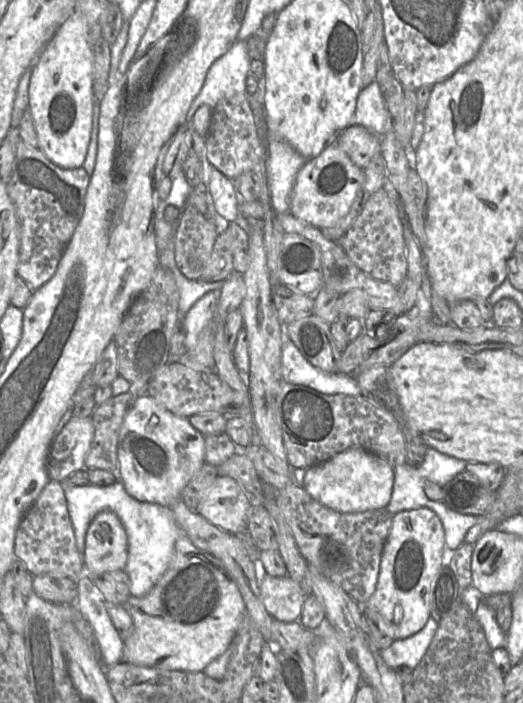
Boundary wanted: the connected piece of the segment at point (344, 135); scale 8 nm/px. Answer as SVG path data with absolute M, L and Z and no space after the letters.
M347 126L339 134L337 140L352 162L362 169L381 155L380 137L371 133L364 126Z

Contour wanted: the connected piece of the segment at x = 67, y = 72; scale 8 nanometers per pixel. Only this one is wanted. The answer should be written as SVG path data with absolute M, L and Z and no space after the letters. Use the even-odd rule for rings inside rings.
M77 11L45 45L31 72L28 106L36 127L38 148L62 168L83 166L91 138L94 88L92 47L88 43L87 24Z

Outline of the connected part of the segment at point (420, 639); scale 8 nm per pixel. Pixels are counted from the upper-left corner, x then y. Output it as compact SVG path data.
M429 617L424 627L414 635L394 640L390 646L381 650L384 662L392 669L406 665L415 669L424 657L438 628L438 623Z

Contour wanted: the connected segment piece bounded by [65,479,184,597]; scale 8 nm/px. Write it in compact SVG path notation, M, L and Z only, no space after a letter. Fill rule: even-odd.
M120 479L109 486L72 486L65 489L65 497L77 548L82 558L86 533L94 517L104 510L112 511L118 516L128 540L128 560L124 572L130 581L130 594L134 597L146 595L167 571L173 557L175 542L184 534L171 507L134 499L126 492Z

